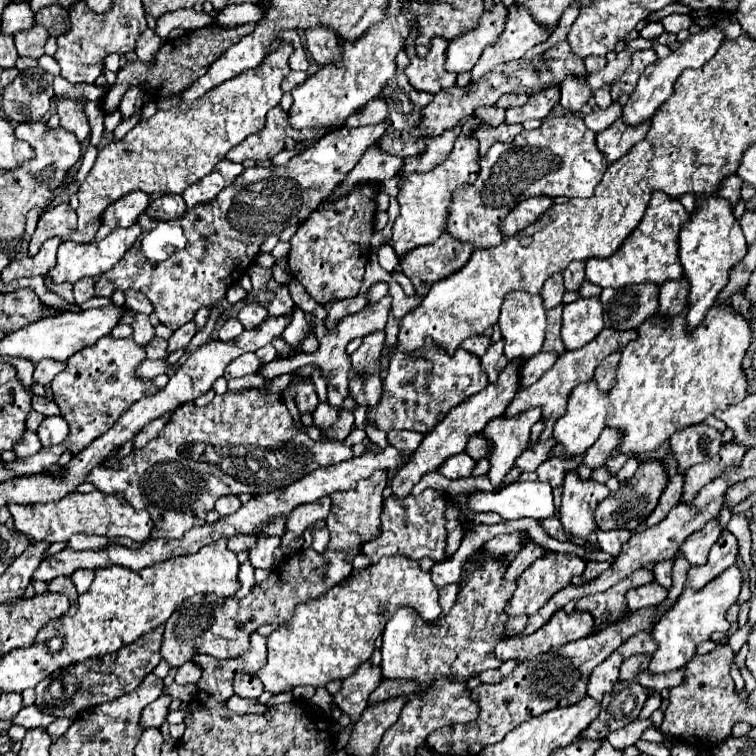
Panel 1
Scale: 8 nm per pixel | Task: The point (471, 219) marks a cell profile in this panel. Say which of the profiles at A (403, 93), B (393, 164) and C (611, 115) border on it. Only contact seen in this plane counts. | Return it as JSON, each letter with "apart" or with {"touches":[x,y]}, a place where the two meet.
{"A":"apart","B":"apart","C":{"touches":[588,127]}}

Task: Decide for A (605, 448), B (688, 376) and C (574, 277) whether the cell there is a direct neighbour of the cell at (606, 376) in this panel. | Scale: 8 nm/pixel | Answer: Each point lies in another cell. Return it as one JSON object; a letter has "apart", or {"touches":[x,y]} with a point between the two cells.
{"A":"apart","B":{"touches":[615,373]},"C":"apart"}

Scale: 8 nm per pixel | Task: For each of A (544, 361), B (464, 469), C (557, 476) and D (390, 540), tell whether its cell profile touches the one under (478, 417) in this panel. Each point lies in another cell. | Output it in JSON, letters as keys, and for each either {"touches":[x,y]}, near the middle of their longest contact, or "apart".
{"A":{"touches":[518,377]},"B":{"touches":[450,458]},"C":"apart","D":{"touches":[401,498]}}

